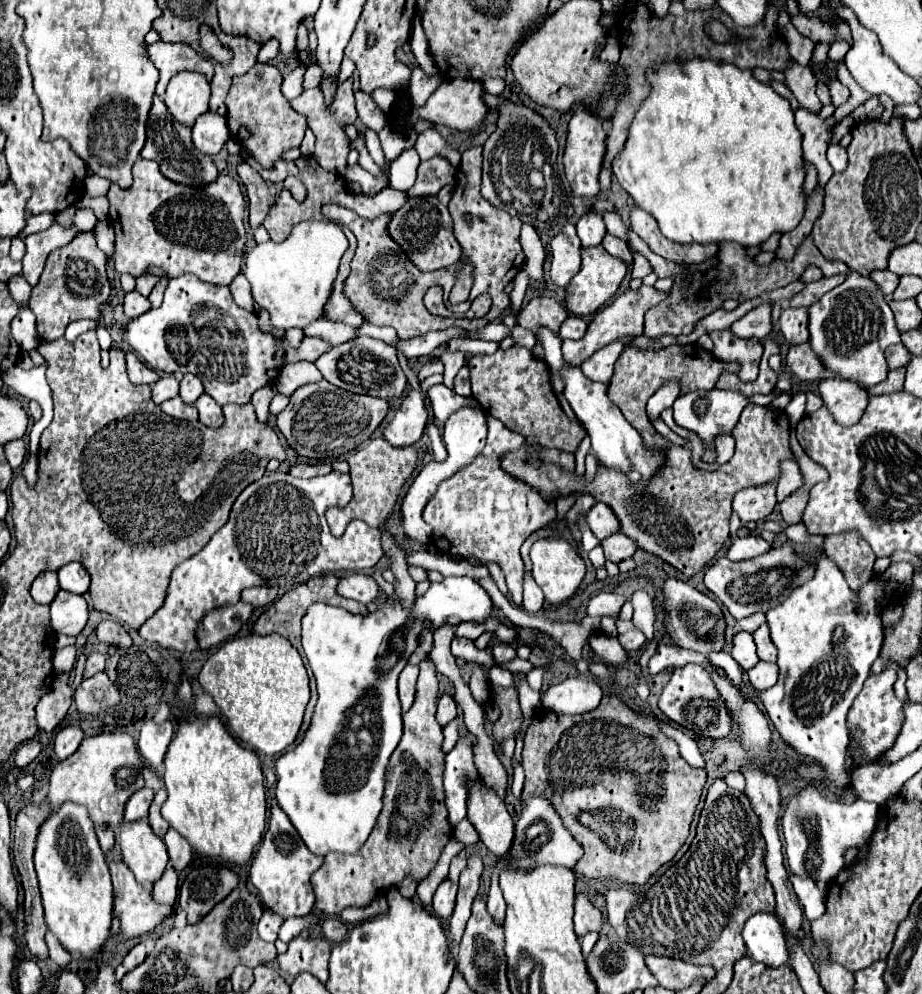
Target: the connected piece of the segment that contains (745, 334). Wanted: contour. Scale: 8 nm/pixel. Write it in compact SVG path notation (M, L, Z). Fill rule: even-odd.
M761 304L755 310L747 312L729 328L737 338L757 338L763 340L771 334L771 306Z

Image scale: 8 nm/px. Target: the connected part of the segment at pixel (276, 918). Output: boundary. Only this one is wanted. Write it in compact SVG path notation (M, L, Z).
M265 910L262 918L257 924L257 932L263 940L275 942L278 938L278 931L284 919L279 914L270 910Z

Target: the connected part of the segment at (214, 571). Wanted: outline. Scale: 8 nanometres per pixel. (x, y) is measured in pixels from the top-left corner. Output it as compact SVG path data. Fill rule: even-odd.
M271 472L255 480L237 496L227 524L217 530L209 544L173 570L163 606L139 628L139 636L163 648L193 652L197 648L197 624L213 608L237 604L243 588L291 588L327 572L373 568L383 556L379 530L351 520L343 536L335 538L325 520L329 508L343 508L351 496L351 478L343 472L313 478ZM257 530L265 530L263 536L257 536Z

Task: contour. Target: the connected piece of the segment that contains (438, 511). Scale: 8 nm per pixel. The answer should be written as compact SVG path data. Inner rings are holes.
M487 416L487 444L483 452L475 458L475 462L469 468L459 470L449 480L441 482L439 490L433 494L433 498L427 502L427 508L423 512L423 518L433 528L433 544L441 554L453 556L453 558L475 558L481 564L495 562L501 566L507 588L511 594L511 600L519 606L521 594L523 594L523 560L519 554L521 544L541 526L549 524L553 518L557 518L555 500L543 498L537 494L537 488L525 484L523 480L511 476L501 468L501 456L511 450L519 450L523 446L529 446L543 464L551 462L559 466L565 472L575 470L575 454L555 448L543 448L535 444L527 444L525 436L519 432L513 432L505 428L499 420L493 416Z

